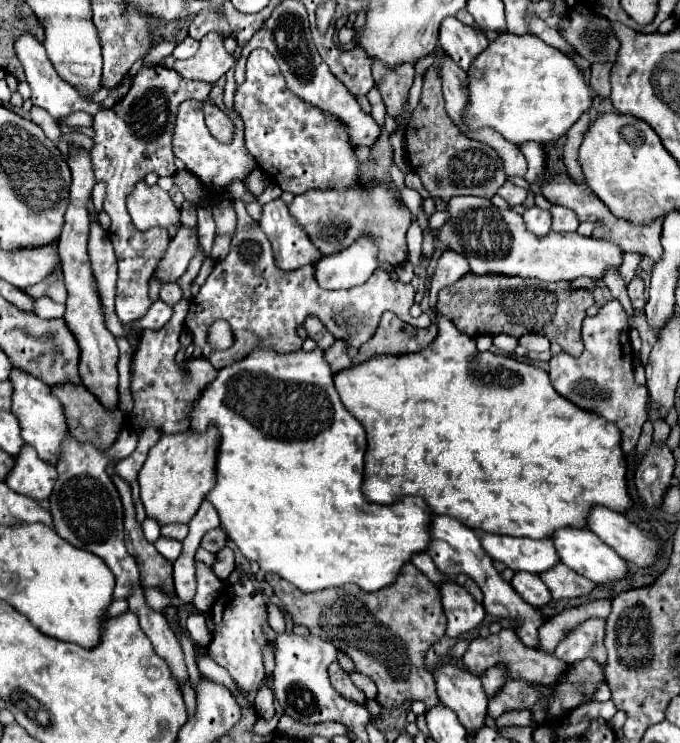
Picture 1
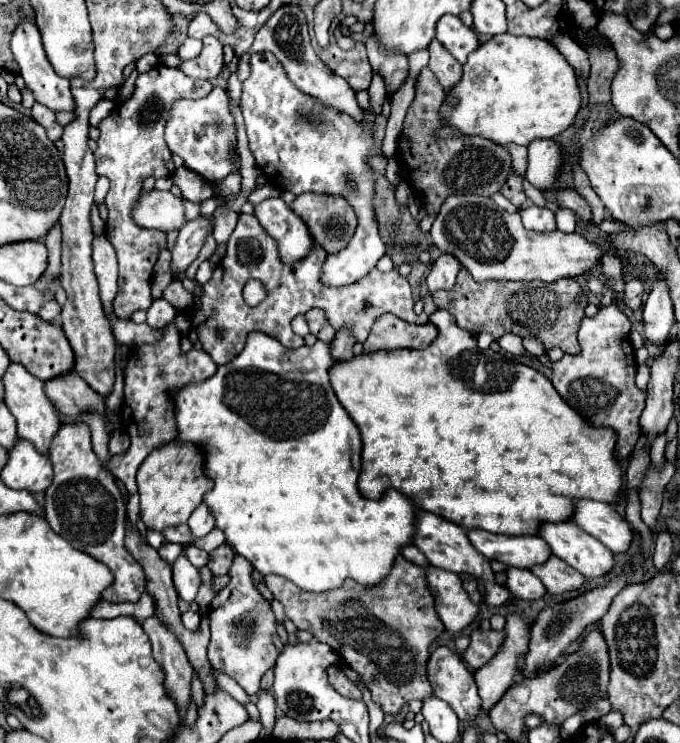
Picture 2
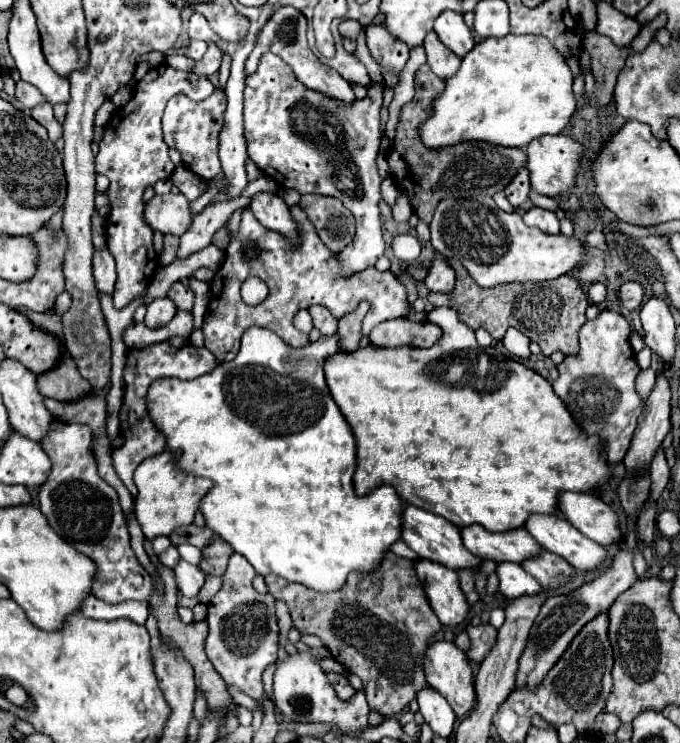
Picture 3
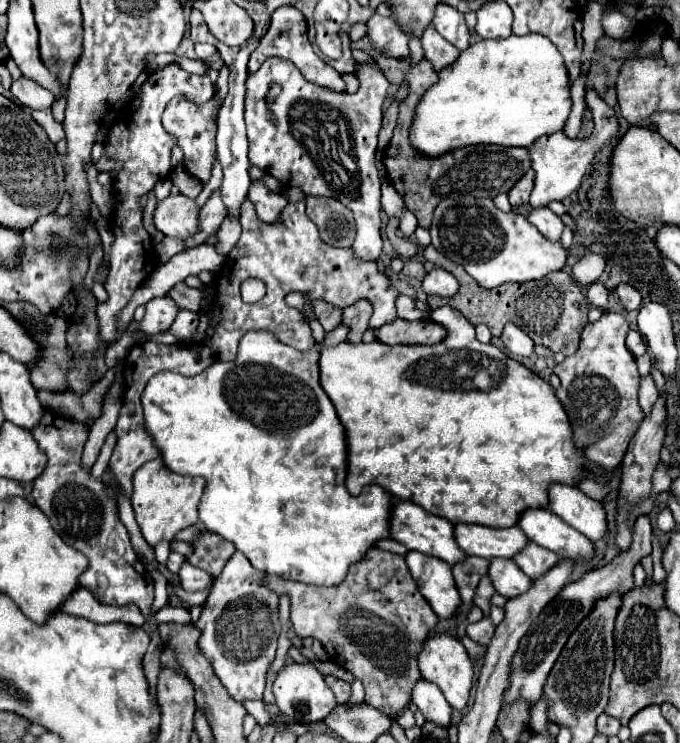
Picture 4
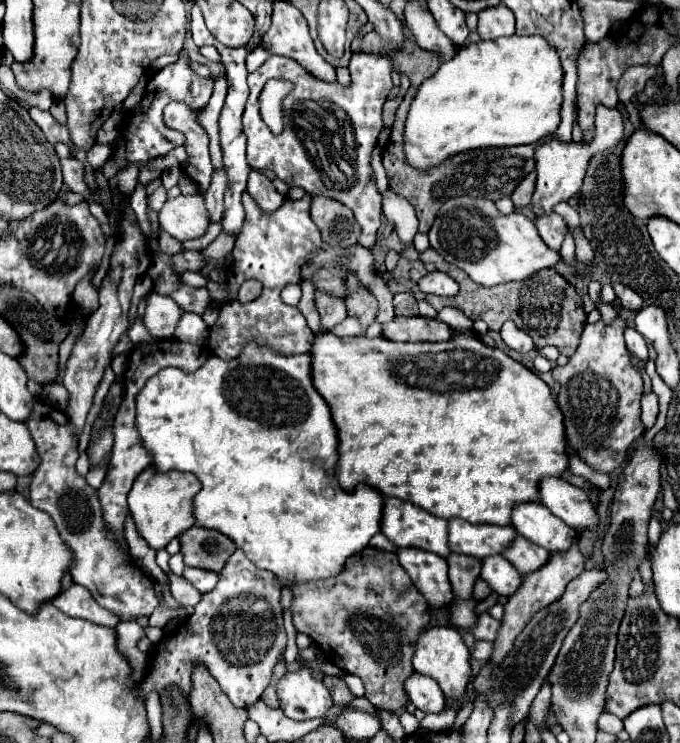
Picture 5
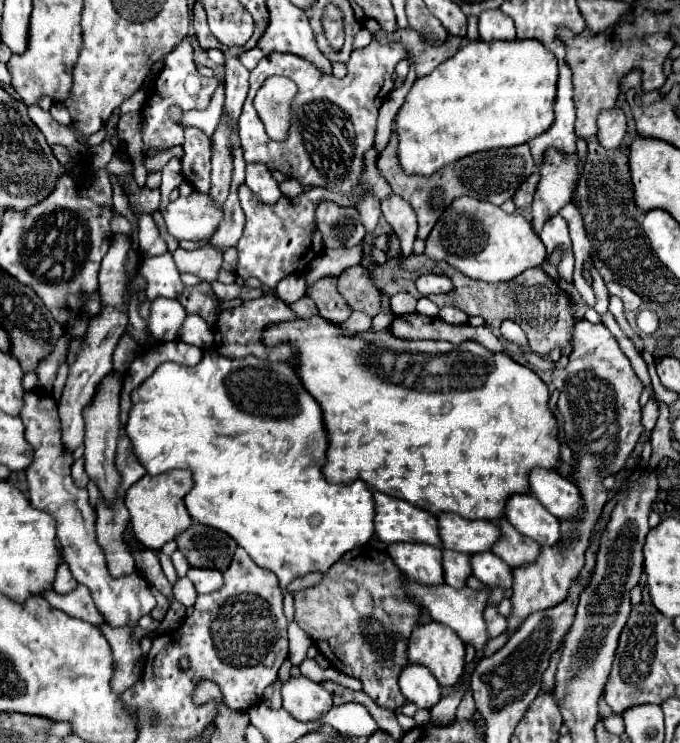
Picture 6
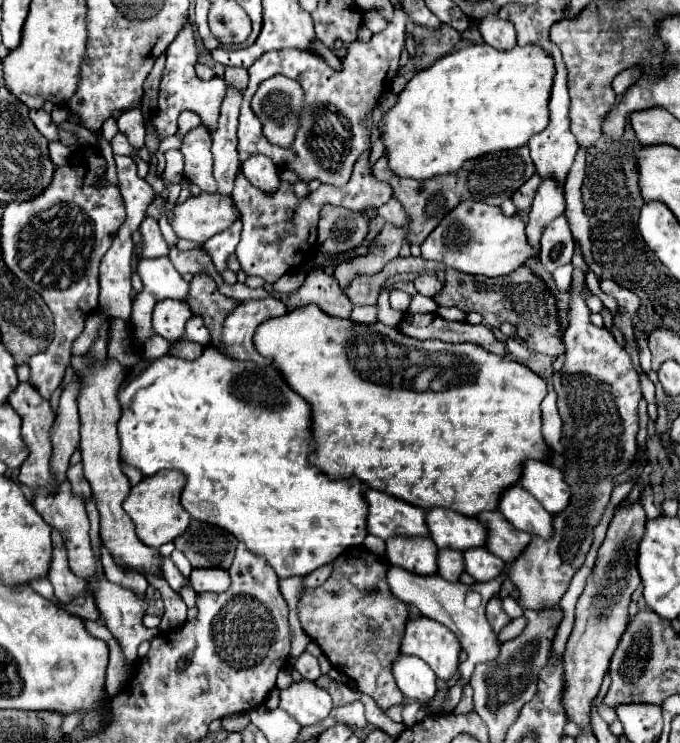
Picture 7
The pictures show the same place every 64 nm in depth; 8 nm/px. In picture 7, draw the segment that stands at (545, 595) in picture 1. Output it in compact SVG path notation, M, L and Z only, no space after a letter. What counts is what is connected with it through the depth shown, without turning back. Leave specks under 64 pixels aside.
M468 548L462 552L462 556L464 556L466 572L476 582L494 580L504 568L504 560L500 560L498 556L492 556L492 552L488 552L486 548Z

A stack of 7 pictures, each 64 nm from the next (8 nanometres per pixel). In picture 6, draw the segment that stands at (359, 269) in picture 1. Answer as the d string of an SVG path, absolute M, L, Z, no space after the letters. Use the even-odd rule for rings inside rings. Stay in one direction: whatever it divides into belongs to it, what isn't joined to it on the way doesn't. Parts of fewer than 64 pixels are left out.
M372 40L368 46L352 50L350 60L346 62L348 74L344 78L324 74L318 66L296 54L272 52L264 56L264 60L260 60L250 72L250 92L238 120L244 160L264 162L272 170L280 170L282 174L298 180L302 186L312 184L342 194L350 192L362 172L364 152L374 146L378 108L394 88L392 72L404 56L406 50L400 42L384 44L380 40ZM274 74L286 76L298 84L298 106L294 106L292 128L286 142L274 142L266 136L264 124L252 106L262 82ZM362 196L358 198L358 204L356 204L356 210L360 212L360 220L364 222L366 230L372 232L378 224L378 218L380 218L380 202L374 198L374 196Z

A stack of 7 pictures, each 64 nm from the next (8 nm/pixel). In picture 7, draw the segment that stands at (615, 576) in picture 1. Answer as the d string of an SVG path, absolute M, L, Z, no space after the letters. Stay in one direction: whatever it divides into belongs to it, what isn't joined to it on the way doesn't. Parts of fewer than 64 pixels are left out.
M522 486L506 488L500 496L498 510L514 528L520 528L524 532L544 536L544 538L552 534L552 516Z

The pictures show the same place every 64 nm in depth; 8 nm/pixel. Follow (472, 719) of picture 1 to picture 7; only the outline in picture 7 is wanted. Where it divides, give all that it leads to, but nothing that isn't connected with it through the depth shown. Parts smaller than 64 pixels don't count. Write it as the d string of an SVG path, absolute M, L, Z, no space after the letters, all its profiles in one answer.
M426 616L410 618L406 622L400 650L404 654L420 656L442 680L450 680L458 674L458 638L436 620Z

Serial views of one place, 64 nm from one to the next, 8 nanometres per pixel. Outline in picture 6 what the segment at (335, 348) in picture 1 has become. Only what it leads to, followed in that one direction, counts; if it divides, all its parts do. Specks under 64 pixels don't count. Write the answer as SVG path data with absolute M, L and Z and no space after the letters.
M352 266L344 270L344 274L338 278L338 290L352 306L352 310L372 312L372 316L378 314L380 288L376 280L362 266Z

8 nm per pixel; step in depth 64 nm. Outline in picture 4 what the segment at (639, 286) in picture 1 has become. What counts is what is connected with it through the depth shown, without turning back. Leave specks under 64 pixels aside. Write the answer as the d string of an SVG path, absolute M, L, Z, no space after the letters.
M618 284L616 294L618 294L618 298L626 310L636 310L642 306L640 292L636 292L636 288L632 288L630 284Z

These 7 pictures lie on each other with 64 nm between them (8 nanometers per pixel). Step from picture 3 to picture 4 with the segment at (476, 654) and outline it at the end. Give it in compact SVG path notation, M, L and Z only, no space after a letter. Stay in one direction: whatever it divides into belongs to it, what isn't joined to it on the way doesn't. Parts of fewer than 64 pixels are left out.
M484 616L480 622L476 622L476 624L468 624L468 628L466 628L466 632L468 632L468 636L474 640L474 642L480 642L480 644L486 644L488 646L488 642L492 640L492 636L494 636L494 624L492 624L492 620L488 618L488 616Z

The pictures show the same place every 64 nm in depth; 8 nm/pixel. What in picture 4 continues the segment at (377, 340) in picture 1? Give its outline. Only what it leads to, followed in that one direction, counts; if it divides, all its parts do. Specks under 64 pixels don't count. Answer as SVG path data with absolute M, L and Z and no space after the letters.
M396 318L390 324L384 324L376 330L376 340L384 344L438 344L446 336L444 326L432 320L416 320L408 322Z

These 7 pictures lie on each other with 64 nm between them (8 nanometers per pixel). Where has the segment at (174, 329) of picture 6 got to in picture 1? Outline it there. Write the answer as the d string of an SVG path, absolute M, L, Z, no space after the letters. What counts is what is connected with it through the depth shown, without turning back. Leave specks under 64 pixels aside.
M156 300L146 316L140 320L140 328L150 328L150 330L160 330L168 320L172 318L172 306L168 306L162 300Z

